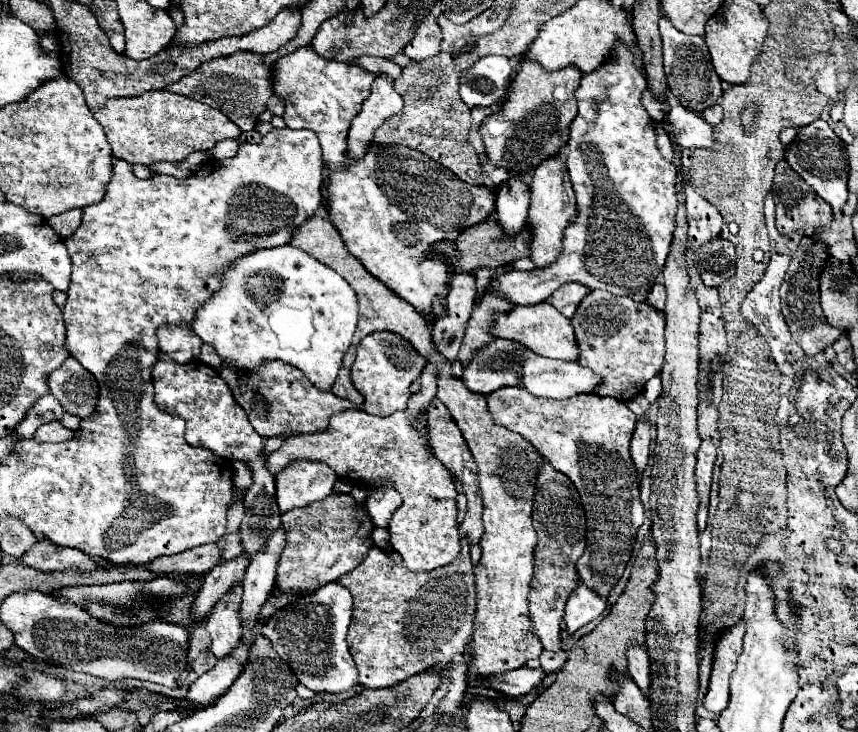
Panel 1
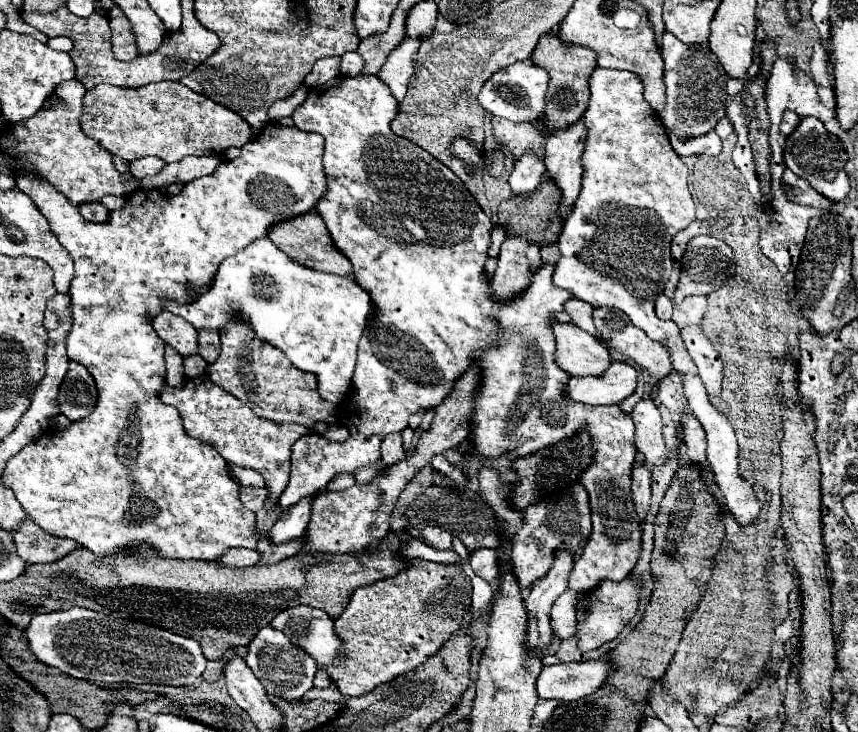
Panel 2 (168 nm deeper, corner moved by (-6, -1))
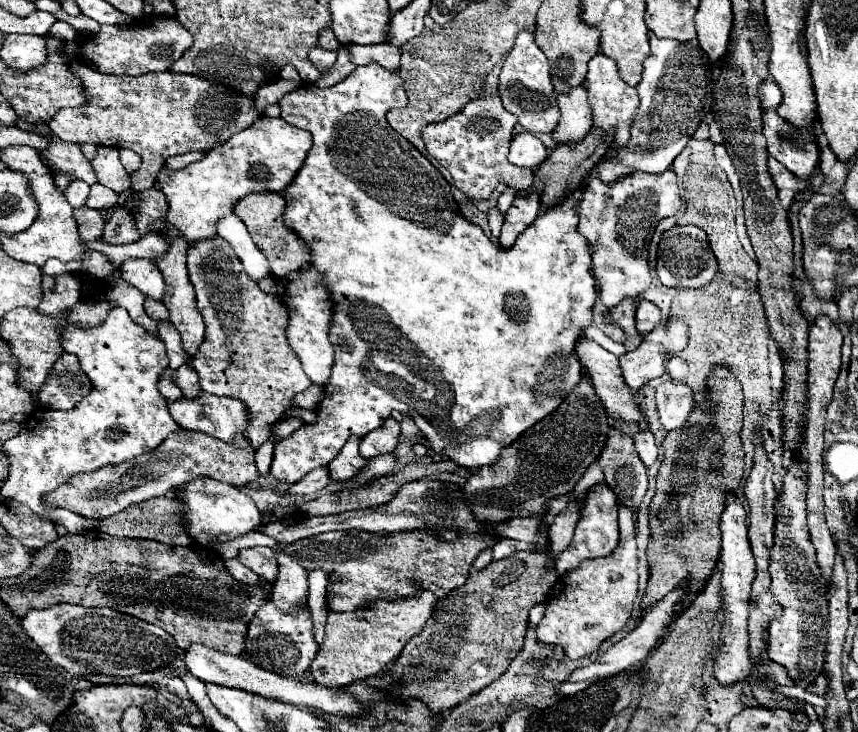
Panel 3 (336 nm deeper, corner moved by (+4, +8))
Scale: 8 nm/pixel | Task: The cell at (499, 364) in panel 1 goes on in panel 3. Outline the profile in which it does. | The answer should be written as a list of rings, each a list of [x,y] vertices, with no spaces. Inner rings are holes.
[[[669,320],[665,326],[651,330],[637,350],[619,356],[619,368],[625,384],[639,390],[651,378],[665,372],[665,358],[687,346],[687,326],[681,320]]]

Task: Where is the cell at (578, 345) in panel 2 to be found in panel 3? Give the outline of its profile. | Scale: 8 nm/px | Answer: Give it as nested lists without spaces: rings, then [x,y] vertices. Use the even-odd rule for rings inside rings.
[[[585,336],[577,340],[575,354],[579,358],[579,364],[585,368],[587,376],[591,378],[593,388],[595,388],[597,396],[601,398],[601,402],[605,404],[605,408],[609,410],[609,414],[615,420],[625,420],[629,424],[639,424],[641,418],[643,418],[643,414],[639,410],[639,394],[631,392],[631,390],[625,390],[625,382],[621,382],[621,370],[617,366],[617,356],[607,352],[603,346],[599,346],[597,342],[593,342],[593,340],[585,338]]]

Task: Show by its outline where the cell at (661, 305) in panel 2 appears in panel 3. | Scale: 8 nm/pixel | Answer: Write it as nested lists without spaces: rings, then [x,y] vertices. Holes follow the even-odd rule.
[[[641,300],[639,308],[637,308],[635,320],[637,320],[639,334],[647,334],[647,332],[651,332],[653,328],[659,326],[659,322],[661,322],[661,310],[653,302]]]

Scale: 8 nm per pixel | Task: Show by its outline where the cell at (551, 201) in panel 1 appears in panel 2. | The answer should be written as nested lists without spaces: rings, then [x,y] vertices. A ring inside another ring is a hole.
[[[583,119],[575,121],[573,127],[565,127],[559,133],[551,133],[547,137],[545,165],[547,165],[547,175],[563,191],[563,199],[559,207],[563,219],[575,205],[575,199],[579,197],[581,191],[583,137],[585,137]]]

